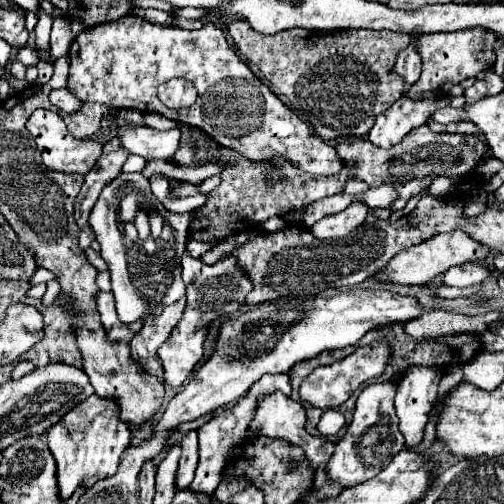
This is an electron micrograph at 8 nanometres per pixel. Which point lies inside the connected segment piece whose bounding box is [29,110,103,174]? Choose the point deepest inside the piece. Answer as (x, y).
(61, 152)

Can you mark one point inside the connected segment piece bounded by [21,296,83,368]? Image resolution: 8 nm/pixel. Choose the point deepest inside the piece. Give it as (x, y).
(58, 345)

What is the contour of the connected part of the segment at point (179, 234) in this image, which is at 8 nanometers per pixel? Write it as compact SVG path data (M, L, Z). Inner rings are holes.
M113 182L103 188L91 216L89 224L95 232L97 242L101 244L101 256L109 264L111 272L111 286L117 302L117 316L123 324L131 324L149 316L159 316L165 306L173 304L177 298L185 294L185 286L181 280L181 250L185 250L187 244L187 230L191 226L193 212L185 214L169 214L165 216L167 224L173 228L173 232L163 232L163 238L159 240L129 240L125 234L125 226L119 220L119 202L127 192L139 192L145 190L141 184L127 184L127 182ZM143 258L143 260L141 260ZM159 258L159 264L155 264Z

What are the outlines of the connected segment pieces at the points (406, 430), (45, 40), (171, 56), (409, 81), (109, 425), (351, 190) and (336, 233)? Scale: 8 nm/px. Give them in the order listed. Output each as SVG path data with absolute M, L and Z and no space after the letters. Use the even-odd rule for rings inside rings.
M427 366L409 370L409 374L401 378L395 394L395 410L407 448L413 448L423 440L423 430L437 396L439 380L441 370L429 370Z
M39 6L39 22L37 22L37 28L35 28L35 44L39 48L39 54L45 62L51 60L51 52L49 52L49 30L51 30L51 16Z
M125 14L117 22L101 22L83 30L71 44L69 50L71 70L69 70L69 90L83 102L101 102L113 108L127 108L139 112L157 112L169 120L189 124L193 128L205 130L209 138L219 142L225 148L239 152L241 156L253 162L269 162L271 158L285 158L299 170L311 170L321 176L337 176L341 170L341 158L335 148L315 134L307 134L307 124L289 110L251 70L249 66L229 48L225 32L221 26L207 22L201 30L183 30L177 26L159 26L151 24L139 16ZM185 78L195 84L199 90L197 102L183 110L169 110L157 98L157 86L171 80Z
M413 38L413 42L409 44L409 48L405 50L405 52L401 52L399 54L399 60L397 60L397 64L395 64L395 72L403 78L403 82L405 82L405 90L403 90L403 94L407 96L407 92L411 90L411 86L419 80L419 68L421 68L421 58L419 58L419 54L417 54L417 50L415 50L415 40L417 38Z
M95 394L69 410L59 424L47 432L47 446L57 462L59 498L69 500L79 486L91 488L93 482L109 478L117 472L119 458L131 442L131 430L117 418L117 406L97 398Z
M349 174L347 186L345 186L345 192L347 192L347 194L361 194L361 192L365 192L367 188L369 188L369 186L365 186L363 180L359 180L359 178L355 178L353 174Z
M353 202L343 212L327 216L311 226L311 232L317 238L341 238L345 234L353 234L357 226L361 226L367 218L369 206L365 202Z

